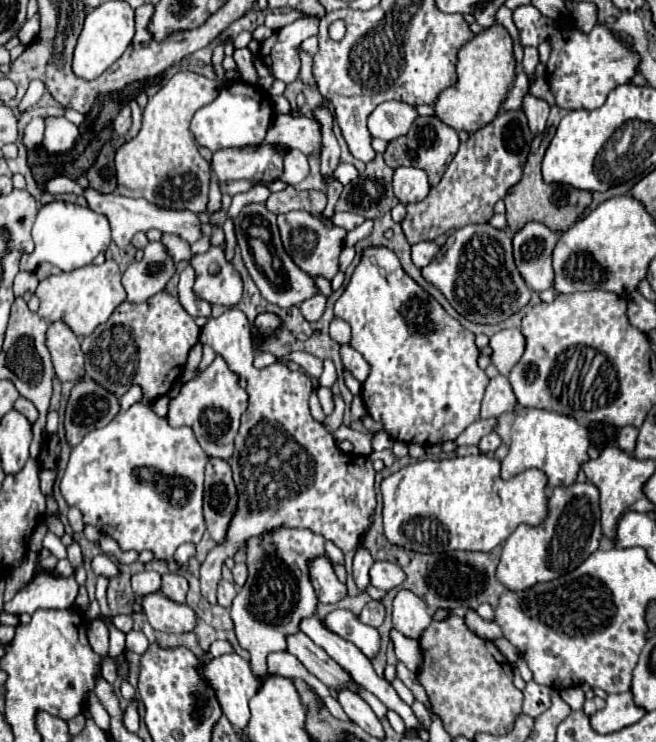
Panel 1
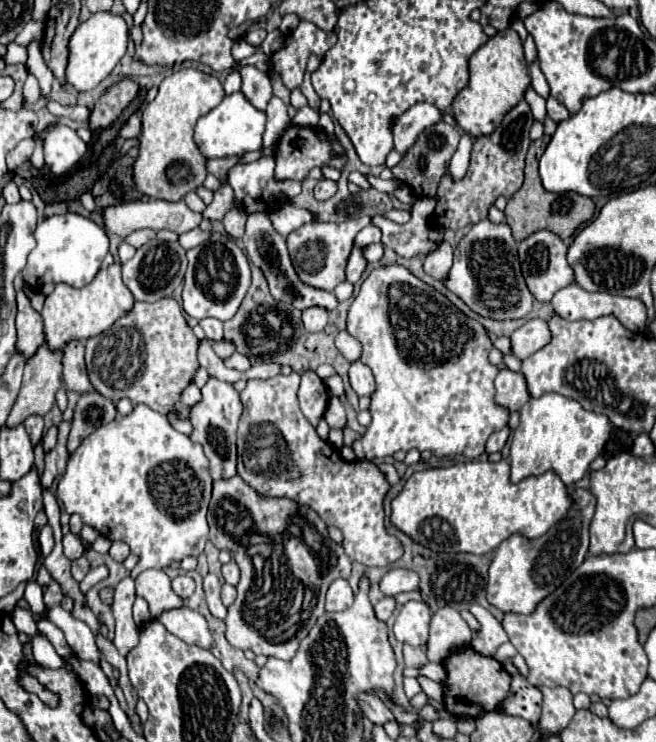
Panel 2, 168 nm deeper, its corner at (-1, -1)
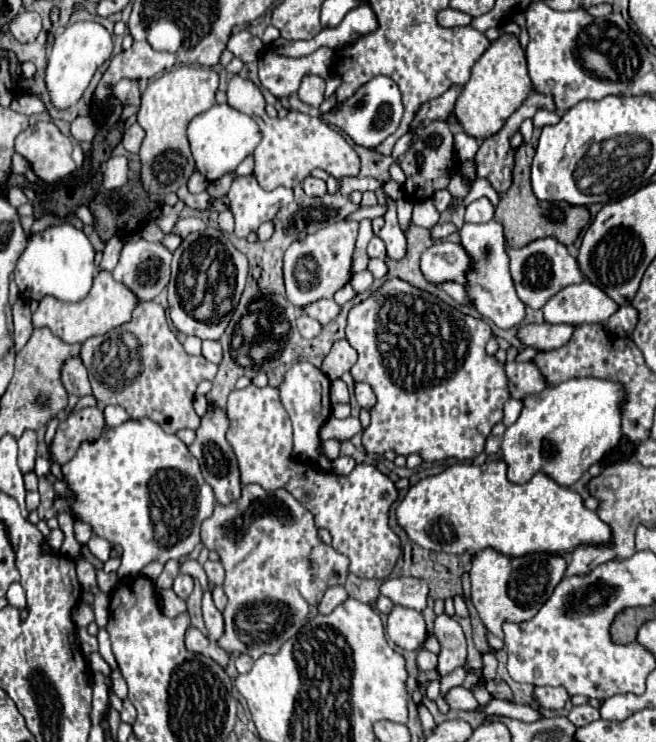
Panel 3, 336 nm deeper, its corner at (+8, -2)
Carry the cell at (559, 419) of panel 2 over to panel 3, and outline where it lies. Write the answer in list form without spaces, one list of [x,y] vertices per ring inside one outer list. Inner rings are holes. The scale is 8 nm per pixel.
[[[574,378],[546,392],[524,398],[518,420],[506,428],[502,456],[508,464],[508,480],[528,482],[536,472],[544,472],[560,486],[572,486],[592,464],[598,464],[622,438],[622,408],[626,390],[620,382],[598,378]]]

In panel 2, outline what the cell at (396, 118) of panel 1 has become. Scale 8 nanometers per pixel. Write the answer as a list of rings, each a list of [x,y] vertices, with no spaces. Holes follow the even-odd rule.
[[[417,103],[409,107],[405,113],[397,115],[391,127],[395,151],[403,155],[415,143],[417,135],[423,129],[435,125],[437,121],[441,121],[441,111],[429,103]]]

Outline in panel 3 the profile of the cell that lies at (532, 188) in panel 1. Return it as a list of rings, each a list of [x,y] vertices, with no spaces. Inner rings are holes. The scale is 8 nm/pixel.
[[[522,144],[514,154],[514,172],[512,172],[512,186],[500,198],[496,206],[494,220],[504,226],[504,236],[510,248],[524,248],[532,240],[552,236],[558,242],[570,246],[578,238],[578,234],[588,226],[590,212],[584,206],[570,206],[566,202],[540,202],[532,188],[530,188],[530,164],[534,158],[532,144]]]

